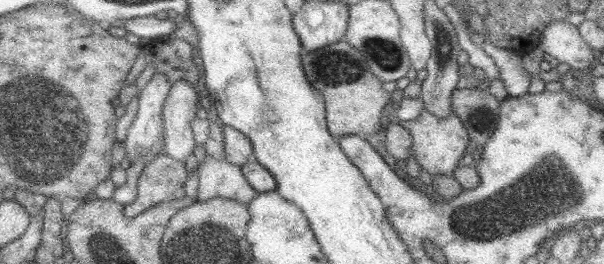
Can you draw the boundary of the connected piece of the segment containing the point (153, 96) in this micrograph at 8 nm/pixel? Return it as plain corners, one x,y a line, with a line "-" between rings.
162,73
154,74
139,93
139,108
123,141
129,161
144,159
148,164
165,154
162,109
170,93
170,81

